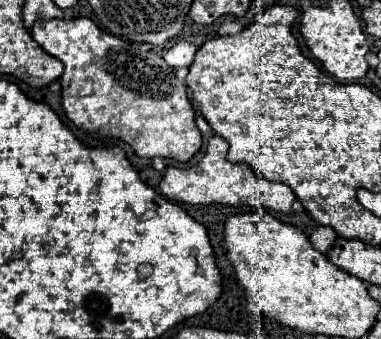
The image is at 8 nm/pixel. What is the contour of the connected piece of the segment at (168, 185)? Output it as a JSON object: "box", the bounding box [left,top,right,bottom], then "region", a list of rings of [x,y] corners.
{"box":[160,136,296,214],"region":[[[214,136],[208,142],[206,156],[200,160],[198,166],[192,166],[192,168],[170,166],[170,168],[166,168],[162,182],[160,182],[160,192],[174,202],[194,204],[194,206],[224,204],[224,206],[264,208],[264,210],[272,210],[278,214],[290,214],[292,212],[292,202],[296,200],[296,196],[286,184],[260,180],[252,174],[250,166],[228,162],[226,154],[228,154],[228,142],[220,136]]]}

